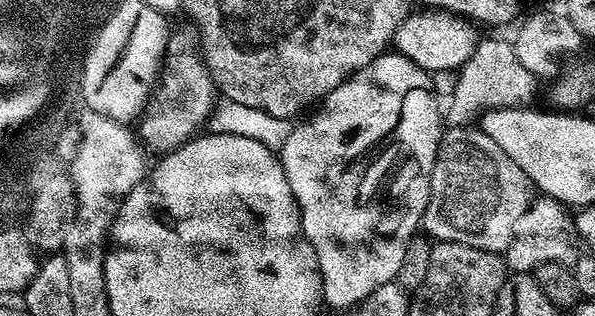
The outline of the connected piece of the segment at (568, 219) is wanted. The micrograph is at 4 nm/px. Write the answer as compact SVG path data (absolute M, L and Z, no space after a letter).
M538 195L529 209L519 218L513 231L513 241L503 253L508 271L513 274L529 274L534 268L547 262L559 262L572 266L579 255L579 237L570 209L550 196Z

